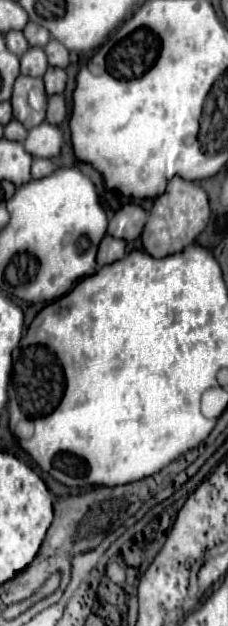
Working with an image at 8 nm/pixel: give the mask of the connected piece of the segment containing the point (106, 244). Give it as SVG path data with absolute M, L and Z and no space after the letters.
M105 236L101 240L99 252L97 252L97 266L107 266L107 264L113 264L113 262L121 260L125 256L125 246L127 244L123 240Z

